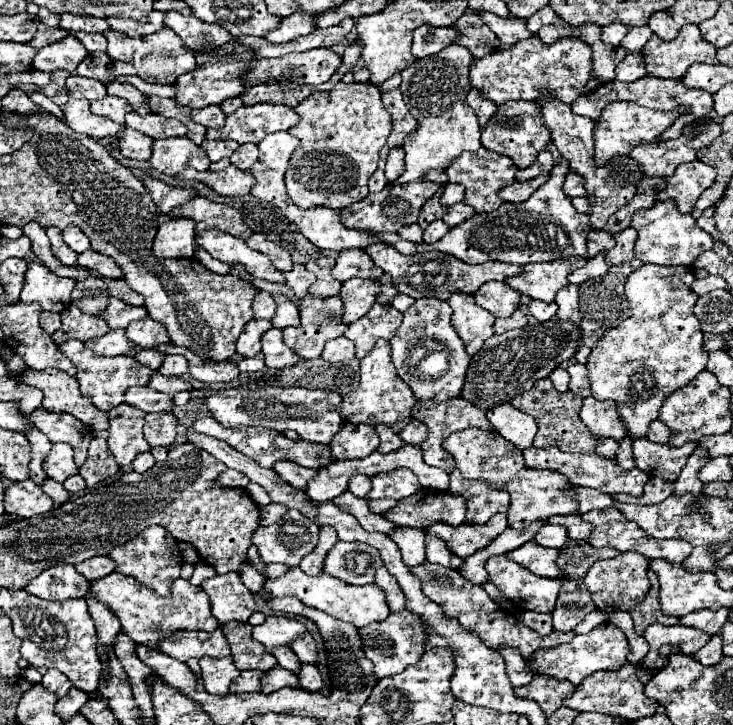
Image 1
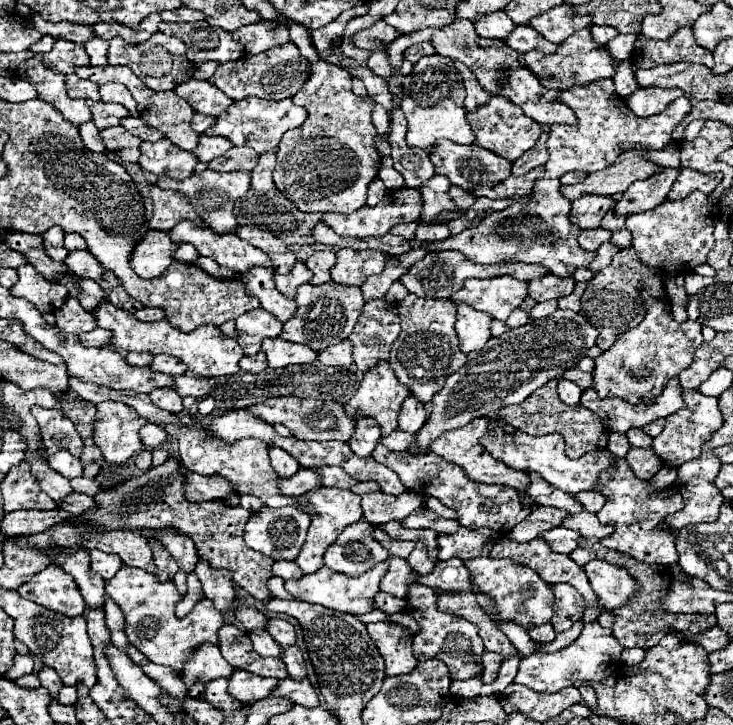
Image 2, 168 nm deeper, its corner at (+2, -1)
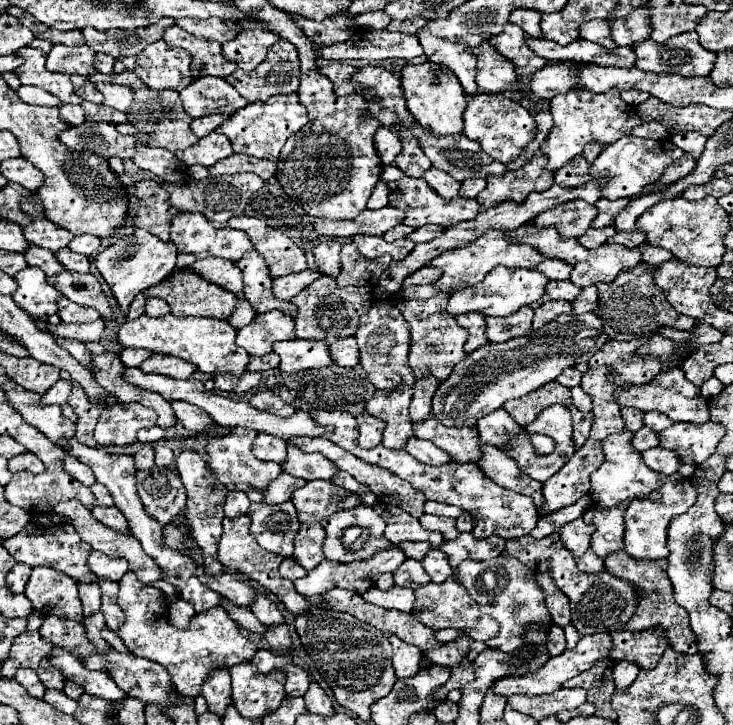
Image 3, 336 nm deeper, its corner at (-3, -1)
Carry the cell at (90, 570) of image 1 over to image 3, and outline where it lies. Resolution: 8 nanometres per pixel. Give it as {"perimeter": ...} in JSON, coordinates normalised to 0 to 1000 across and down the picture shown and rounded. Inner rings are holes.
{"perimeter":[[[126,760],[120,768],[120,782],[136,796],[150,801],[164,801],[164,796],[175,788],[175,779],[164,768],[147,768],[136,760]]]}

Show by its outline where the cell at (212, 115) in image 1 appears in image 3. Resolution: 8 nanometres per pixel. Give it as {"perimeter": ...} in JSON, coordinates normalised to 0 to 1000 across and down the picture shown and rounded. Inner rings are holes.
{"perimeter":[[[281,159],[281,161],[270,161],[262,167],[262,181],[270,186],[270,189],[278,189],[284,183],[289,183],[297,172],[303,172],[306,167],[311,164],[311,159]]]}

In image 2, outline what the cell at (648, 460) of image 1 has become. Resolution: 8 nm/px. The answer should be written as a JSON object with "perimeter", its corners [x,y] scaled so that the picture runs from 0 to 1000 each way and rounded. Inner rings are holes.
{"perimeter":[[[858,592],[853,600],[864,617],[888,617],[888,603],[883,603],[874,592]]]}

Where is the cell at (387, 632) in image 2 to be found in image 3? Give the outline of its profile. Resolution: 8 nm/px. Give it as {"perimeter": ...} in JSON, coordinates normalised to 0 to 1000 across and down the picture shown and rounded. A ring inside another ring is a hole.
{"perimeter":[[[532,876],[529,879],[535,892],[538,892],[538,926],[540,926],[540,934],[562,934],[568,926],[573,926],[573,909],[576,909],[576,901],[570,892],[565,890],[557,890],[551,884],[546,884],[540,876]]]}

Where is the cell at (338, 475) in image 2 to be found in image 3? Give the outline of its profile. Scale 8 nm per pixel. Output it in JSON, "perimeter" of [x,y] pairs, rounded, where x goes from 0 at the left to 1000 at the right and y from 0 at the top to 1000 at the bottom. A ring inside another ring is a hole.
{"perimeter":[[[393,611],[393,633],[385,641],[385,647],[390,652],[398,652],[401,658],[412,658],[417,663],[426,663],[426,661],[453,663],[456,655],[461,652],[458,641],[453,636],[447,636],[445,630],[439,630],[437,625],[415,625],[398,611]]]}

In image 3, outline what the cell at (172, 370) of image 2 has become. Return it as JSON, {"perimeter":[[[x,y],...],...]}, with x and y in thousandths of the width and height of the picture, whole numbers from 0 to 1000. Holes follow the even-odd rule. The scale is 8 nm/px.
{"perimeter":[[[207,490],[191,503],[191,509],[196,514],[218,514],[237,523],[259,523],[267,512],[267,503],[235,490]]]}

